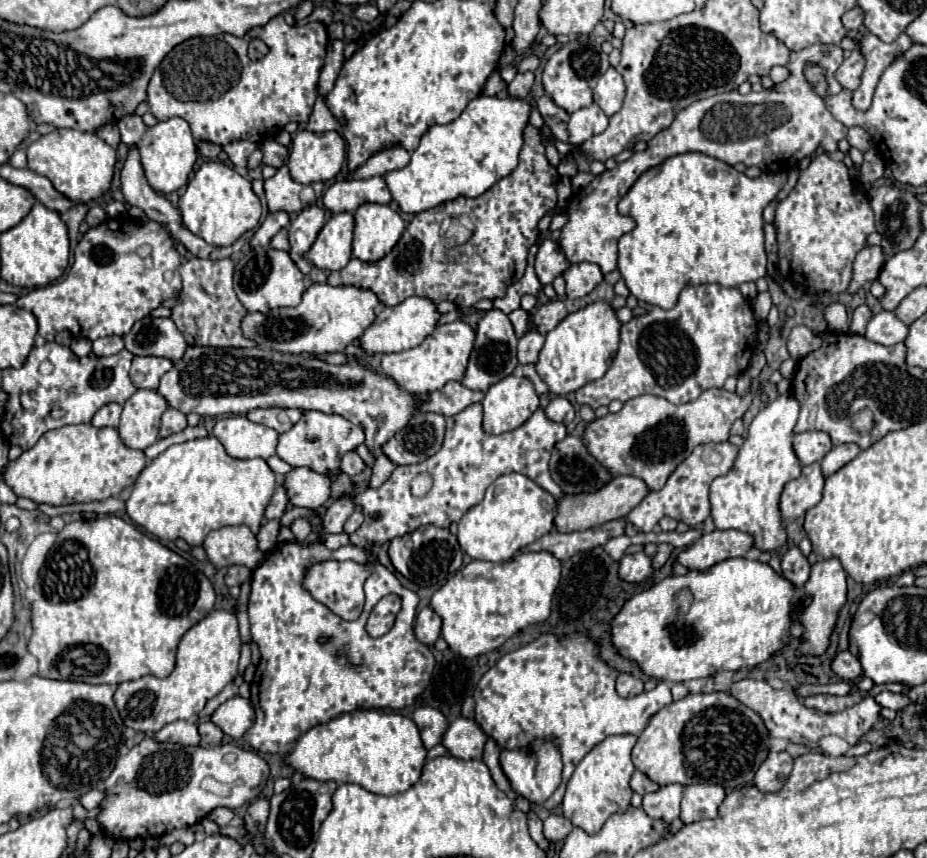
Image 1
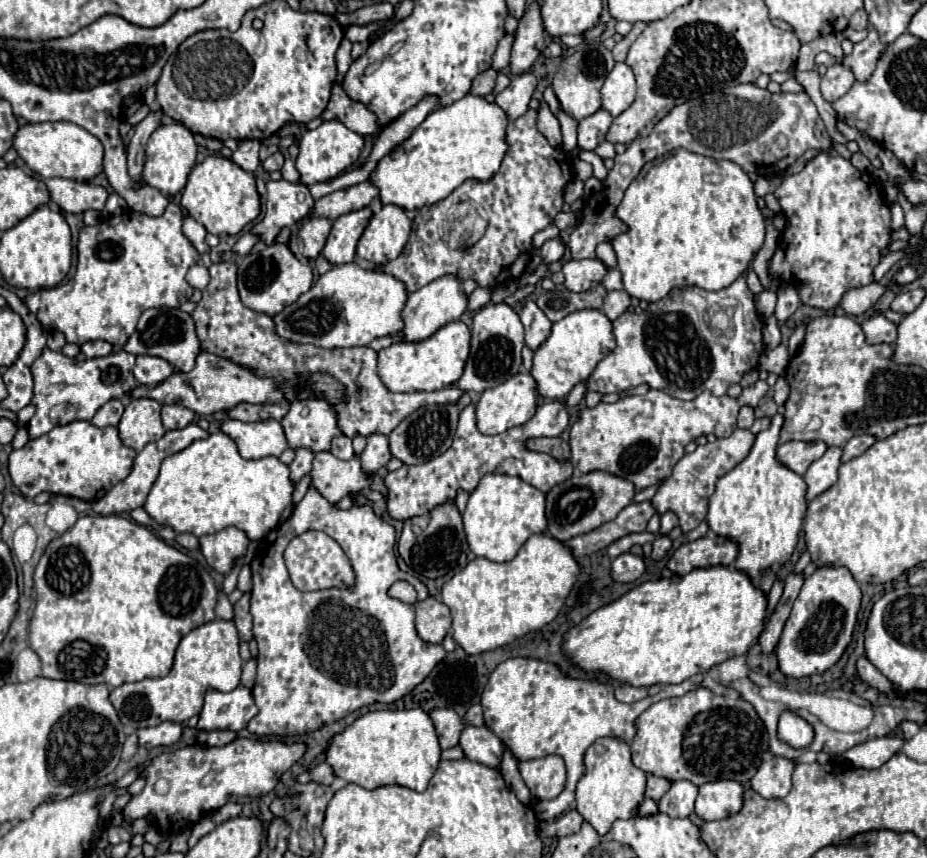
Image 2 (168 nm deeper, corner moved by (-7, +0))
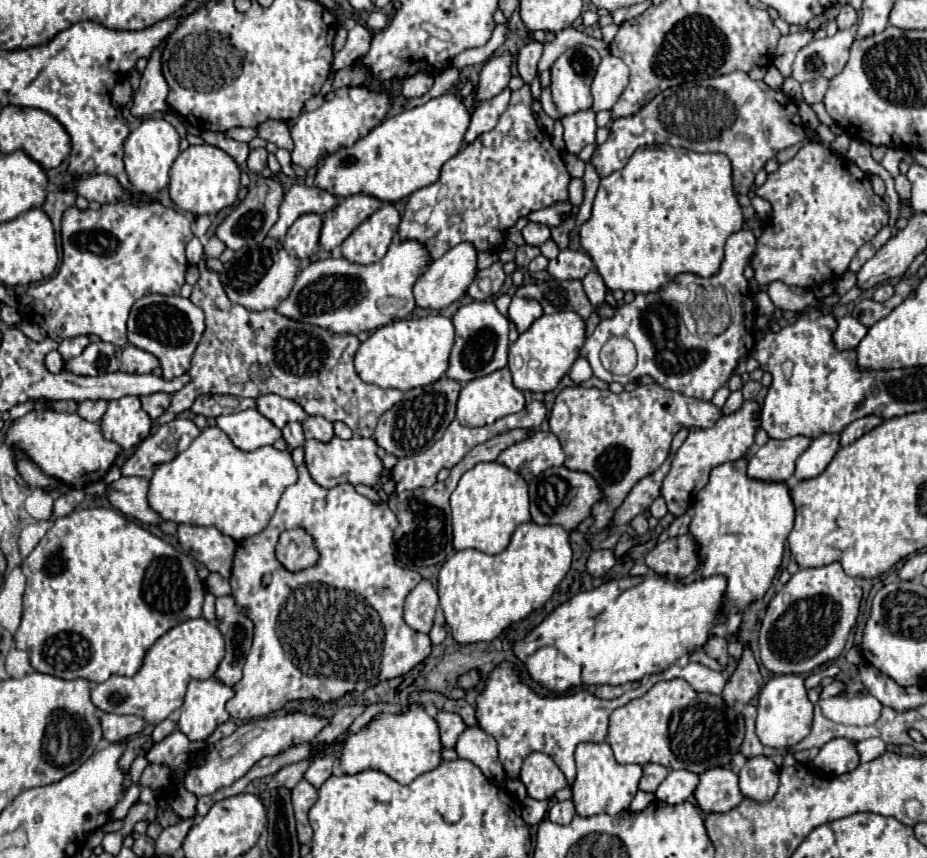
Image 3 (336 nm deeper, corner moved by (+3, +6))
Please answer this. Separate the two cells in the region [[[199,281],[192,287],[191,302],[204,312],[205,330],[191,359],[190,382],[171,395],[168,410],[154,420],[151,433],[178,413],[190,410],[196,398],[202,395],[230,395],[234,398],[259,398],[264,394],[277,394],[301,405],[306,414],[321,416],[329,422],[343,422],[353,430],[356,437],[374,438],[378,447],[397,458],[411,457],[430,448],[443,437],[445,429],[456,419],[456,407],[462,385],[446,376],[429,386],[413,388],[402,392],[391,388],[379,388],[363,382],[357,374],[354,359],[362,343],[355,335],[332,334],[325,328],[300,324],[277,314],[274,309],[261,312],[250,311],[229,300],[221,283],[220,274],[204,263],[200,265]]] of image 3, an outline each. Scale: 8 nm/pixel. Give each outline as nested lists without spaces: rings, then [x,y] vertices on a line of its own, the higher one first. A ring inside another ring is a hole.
[[[204,263],[200,265],[199,281],[192,287],[191,302],[204,312],[205,330],[191,359],[190,382],[177,393],[171,395],[168,410],[154,420],[151,433],[178,413],[190,410],[196,398],[202,395],[230,395],[234,398],[259,398],[264,394],[277,394],[301,405],[306,414],[321,416],[329,422],[343,422],[353,430],[356,437],[372,438],[381,415],[401,401],[404,392],[391,388],[379,388],[375,384],[363,382],[357,374],[354,359],[362,343],[355,335],[332,334],[325,328],[300,324],[277,314],[274,309],[261,312],[250,311],[229,300],[221,283],[220,274]]]
[[[444,376],[429,386],[407,390],[398,404],[381,415],[372,438],[388,455],[395,455],[399,459],[425,451],[443,437],[445,429],[456,419],[462,387],[456,380]]]

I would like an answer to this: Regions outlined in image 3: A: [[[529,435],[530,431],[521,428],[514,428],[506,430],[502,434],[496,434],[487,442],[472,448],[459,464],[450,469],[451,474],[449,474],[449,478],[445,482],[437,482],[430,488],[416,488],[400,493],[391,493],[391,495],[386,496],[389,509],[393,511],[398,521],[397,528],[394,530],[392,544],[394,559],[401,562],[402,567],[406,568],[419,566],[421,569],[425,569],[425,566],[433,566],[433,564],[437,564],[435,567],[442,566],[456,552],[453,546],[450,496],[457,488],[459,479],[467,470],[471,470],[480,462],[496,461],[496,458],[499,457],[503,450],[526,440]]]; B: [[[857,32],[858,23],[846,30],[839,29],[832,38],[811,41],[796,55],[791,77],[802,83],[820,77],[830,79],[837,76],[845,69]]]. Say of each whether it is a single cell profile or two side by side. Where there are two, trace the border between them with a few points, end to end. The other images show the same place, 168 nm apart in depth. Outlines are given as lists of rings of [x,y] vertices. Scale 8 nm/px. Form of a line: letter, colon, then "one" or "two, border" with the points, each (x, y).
A: one
B: one

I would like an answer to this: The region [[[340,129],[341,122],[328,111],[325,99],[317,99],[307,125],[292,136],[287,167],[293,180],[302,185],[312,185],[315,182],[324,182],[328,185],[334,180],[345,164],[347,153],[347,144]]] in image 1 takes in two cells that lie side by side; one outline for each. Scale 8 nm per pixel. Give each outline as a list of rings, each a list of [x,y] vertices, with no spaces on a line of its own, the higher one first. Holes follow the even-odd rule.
[[[319,98],[315,103],[312,115],[307,123],[303,126],[307,132],[322,133],[327,131],[340,131],[341,122],[335,118],[328,107],[326,107],[325,99]]]
[[[304,127],[294,134],[287,167],[290,177],[302,185],[312,185],[315,182],[330,184],[345,164],[347,144],[340,131],[327,131],[322,133],[307,132]]]

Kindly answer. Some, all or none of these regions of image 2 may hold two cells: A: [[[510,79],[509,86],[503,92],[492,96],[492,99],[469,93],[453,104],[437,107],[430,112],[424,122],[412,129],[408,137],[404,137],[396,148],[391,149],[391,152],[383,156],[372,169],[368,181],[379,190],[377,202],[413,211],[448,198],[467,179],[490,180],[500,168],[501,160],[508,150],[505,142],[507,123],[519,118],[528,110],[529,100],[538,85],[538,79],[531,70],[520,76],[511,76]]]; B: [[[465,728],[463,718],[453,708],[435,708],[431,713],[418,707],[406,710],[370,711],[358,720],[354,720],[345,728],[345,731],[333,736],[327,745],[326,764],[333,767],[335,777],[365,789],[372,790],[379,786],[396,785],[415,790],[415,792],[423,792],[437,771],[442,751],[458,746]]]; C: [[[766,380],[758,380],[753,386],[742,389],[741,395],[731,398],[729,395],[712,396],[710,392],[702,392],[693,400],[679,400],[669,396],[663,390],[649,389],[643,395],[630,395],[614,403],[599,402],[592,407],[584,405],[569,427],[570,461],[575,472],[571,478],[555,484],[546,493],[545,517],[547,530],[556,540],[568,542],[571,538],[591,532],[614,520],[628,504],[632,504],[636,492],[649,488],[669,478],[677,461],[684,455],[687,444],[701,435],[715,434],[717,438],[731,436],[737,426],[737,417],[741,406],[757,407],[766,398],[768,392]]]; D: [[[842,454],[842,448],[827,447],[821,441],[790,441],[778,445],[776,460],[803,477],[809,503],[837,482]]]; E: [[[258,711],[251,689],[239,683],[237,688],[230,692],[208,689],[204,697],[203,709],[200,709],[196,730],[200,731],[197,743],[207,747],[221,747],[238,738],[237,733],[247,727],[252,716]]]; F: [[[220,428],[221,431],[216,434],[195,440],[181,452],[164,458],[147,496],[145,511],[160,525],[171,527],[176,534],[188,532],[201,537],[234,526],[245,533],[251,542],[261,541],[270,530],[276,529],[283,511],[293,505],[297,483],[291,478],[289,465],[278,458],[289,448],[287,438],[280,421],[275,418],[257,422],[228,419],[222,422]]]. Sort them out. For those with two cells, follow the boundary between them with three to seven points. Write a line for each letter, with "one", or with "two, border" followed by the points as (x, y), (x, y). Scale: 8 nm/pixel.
A: two, border (492, 98), (493, 102), (509, 121)
B: two, border (430, 713), (439, 747), (442, 750)
C: two, border (575, 472), (606, 471), (620, 478), (628, 479), (636, 491)
D: two, border (827, 447), (813, 462), (801, 476)
E: two, border (200, 731), (232, 729), (236, 733)
F: two, border (221, 431), (232, 439), (238, 452), (247, 459), (265, 455), (277, 457)

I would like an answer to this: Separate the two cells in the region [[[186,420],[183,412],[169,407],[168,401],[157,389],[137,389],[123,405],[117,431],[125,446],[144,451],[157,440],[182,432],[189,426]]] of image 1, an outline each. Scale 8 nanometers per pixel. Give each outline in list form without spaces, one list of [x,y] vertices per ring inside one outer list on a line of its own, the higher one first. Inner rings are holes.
[[[137,389],[124,403],[117,428],[125,446],[144,451],[155,444],[161,416],[168,407],[168,401],[157,389]]]
[[[168,407],[161,416],[161,425],[158,432],[159,439],[182,432],[189,426],[186,420],[187,417],[183,412]]]

